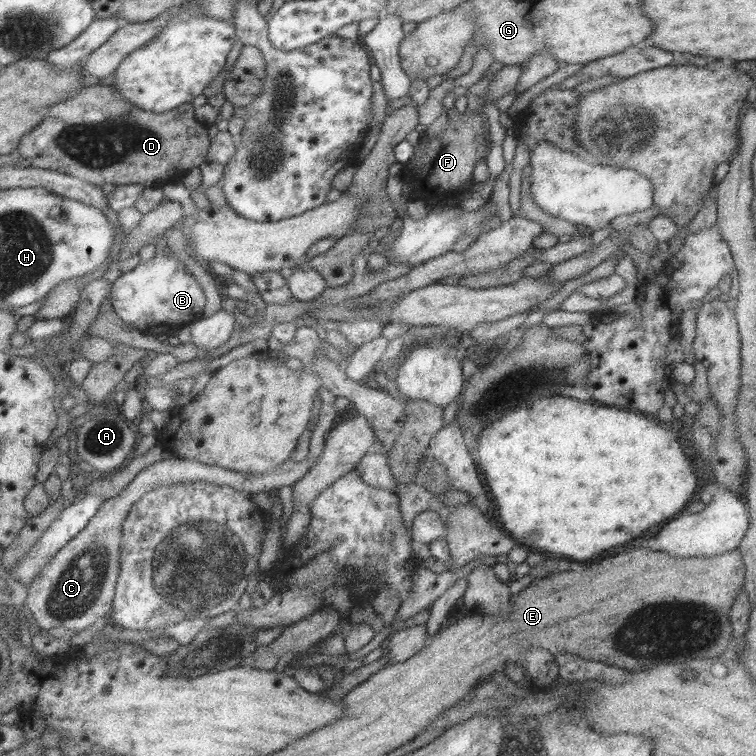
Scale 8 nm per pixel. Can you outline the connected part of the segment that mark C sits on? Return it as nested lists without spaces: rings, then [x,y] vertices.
[[[317,457],[305,458],[294,462],[287,458],[283,464],[275,466],[261,474],[237,472],[217,466],[207,466],[202,462],[169,458],[159,460],[141,469],[129,484],[112,498],[105,499],[95,515],[80,530],[57,550],[49,564],[31,580],[27,587],[25,611],[31,621],[45,634],[79,632],[93,624],[97,618],[107,615],[111,610],[114,590],[119,574],[119,551],[121,551],[121,527],[124,517],[131,506],[143,494],[158,486],[171,486],[179,482],[205,481],[217,485],[227,485],[239,492],[249,494],[267,492],[271,488],[290,487],[301,478]]]

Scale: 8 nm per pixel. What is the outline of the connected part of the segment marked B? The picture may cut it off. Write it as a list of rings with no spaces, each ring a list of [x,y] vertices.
[[[169,248],[156,250],[149,260],[139,261],[135,268],[121,273],[111,283],[108,296],[115,314],[125,324],[154,336],[174,334],[192,323],[202,314],[206,303],[201,286]]]

